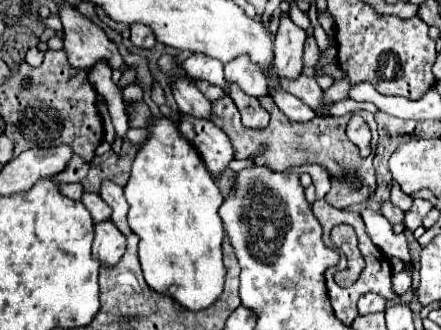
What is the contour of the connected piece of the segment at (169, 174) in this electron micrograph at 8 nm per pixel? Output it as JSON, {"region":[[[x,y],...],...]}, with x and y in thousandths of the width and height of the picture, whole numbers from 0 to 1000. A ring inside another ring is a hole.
{"region":[[[347,364],[342,412],[302,485],[283,564],[293,618],[288,673],[315,715],[315,794],[333,861],[401,909],[433,945],[474,933],[506,879],[510,800],[501,739],[510,721],[497,624],[506,588],[465,509],[451,461],[379,364]]]}

